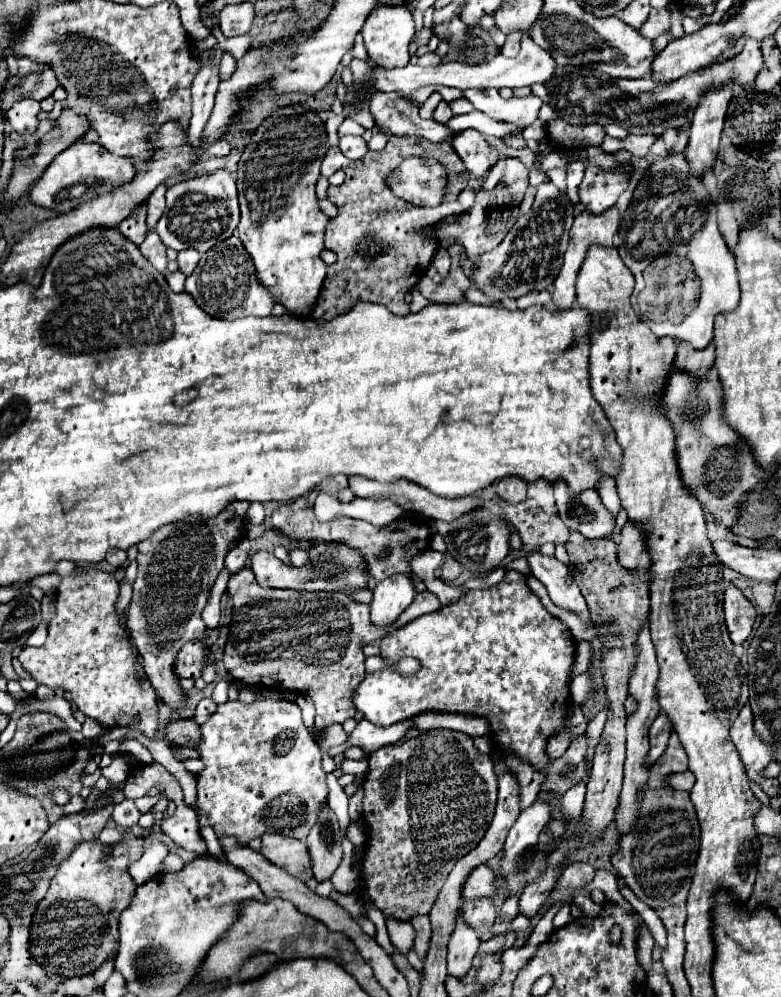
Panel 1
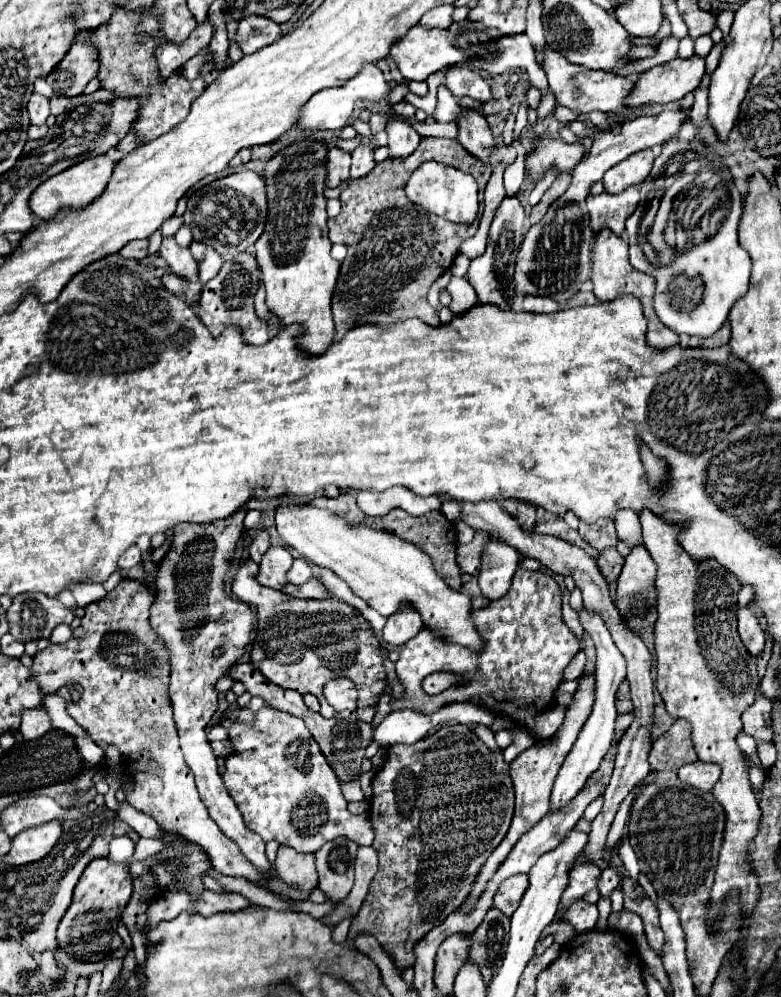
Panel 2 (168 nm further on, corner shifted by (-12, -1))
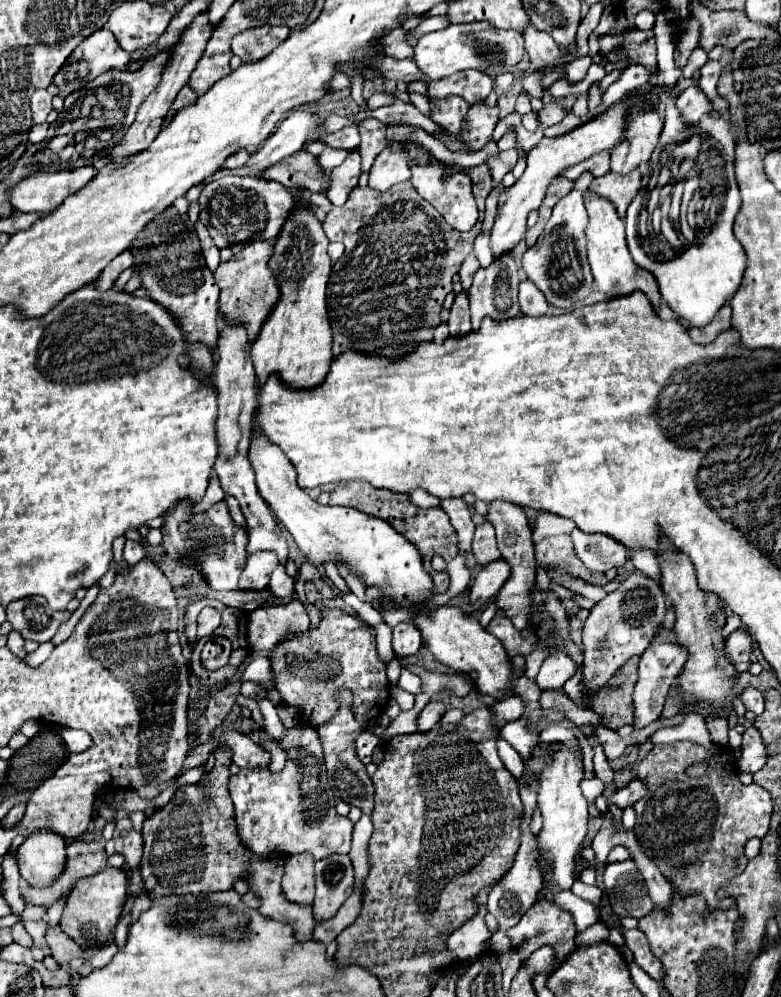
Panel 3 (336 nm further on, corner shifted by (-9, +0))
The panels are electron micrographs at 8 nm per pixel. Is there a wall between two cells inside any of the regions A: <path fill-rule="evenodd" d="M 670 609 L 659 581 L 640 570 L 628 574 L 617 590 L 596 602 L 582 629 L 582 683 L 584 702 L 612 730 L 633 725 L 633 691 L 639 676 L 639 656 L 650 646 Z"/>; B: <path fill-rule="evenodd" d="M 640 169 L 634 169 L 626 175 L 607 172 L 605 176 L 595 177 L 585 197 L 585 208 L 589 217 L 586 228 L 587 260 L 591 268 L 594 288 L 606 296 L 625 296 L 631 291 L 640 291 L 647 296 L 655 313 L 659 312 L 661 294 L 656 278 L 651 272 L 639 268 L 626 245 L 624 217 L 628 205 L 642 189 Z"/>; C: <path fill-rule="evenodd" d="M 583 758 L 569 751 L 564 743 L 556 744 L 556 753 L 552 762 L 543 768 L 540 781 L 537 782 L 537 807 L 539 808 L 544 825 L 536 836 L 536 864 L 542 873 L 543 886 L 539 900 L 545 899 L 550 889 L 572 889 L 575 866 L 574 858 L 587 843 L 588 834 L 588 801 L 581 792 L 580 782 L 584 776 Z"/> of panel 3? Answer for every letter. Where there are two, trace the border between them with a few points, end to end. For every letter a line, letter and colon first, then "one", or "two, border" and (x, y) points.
A: two, border (638, 657), (633, 656), (628, 659), (609, 678), (593, 696), (592, 706)
B: two, border (589, 193), (606, 198), (615, 211), (623, 218)
C: one

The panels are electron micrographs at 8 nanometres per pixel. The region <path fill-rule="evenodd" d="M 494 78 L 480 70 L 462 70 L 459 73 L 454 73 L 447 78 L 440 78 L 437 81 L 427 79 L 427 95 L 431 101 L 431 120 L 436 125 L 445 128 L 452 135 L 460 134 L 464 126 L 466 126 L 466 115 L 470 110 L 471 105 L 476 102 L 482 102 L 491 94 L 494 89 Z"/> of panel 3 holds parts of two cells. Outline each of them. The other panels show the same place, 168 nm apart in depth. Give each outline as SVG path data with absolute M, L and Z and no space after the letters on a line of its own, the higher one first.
M462 70L437 81L427 79L427 95L431 100L460 97L467 104L482 102L494 89L494 78L480 70Z
M460 97L431 100L431 120L452 135L460 134L466 126L470 107Z

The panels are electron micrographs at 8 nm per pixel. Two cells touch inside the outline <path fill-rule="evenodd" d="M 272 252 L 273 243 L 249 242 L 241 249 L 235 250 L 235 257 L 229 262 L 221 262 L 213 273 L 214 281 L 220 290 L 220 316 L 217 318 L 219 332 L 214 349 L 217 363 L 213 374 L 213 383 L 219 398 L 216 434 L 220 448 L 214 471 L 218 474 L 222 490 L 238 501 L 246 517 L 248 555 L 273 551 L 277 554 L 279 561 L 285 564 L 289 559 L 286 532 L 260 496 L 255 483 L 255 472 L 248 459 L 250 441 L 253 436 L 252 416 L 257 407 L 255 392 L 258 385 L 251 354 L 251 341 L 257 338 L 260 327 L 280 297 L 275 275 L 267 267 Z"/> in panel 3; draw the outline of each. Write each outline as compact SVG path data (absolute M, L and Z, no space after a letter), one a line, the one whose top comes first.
M249 242L249 244L243 245L241 249L235 250L235 257L229 262L221 262L216 272L213 273L214 281L220 290L219 315L225 317L233 325L244 326L251 341L257 338L260 327L280 297L275 275L267 267L272 252L273 243Z
M219 316L217 321L219 321L219 332L214 349L217 363L213 374L213 383L219 398L216 434L220 448L214 471L218 474L222 490L238 501L240 509L246 517L248 555L273 551L277 554L279 561L285 564L289 559L286 532L260 496L255 483L255 472L248 459L250 441L253 436L252 416L257 407L255 392L258 385L251 354L251 340L249 340L248 331L244 329L244 326L233 325L223 316Z

